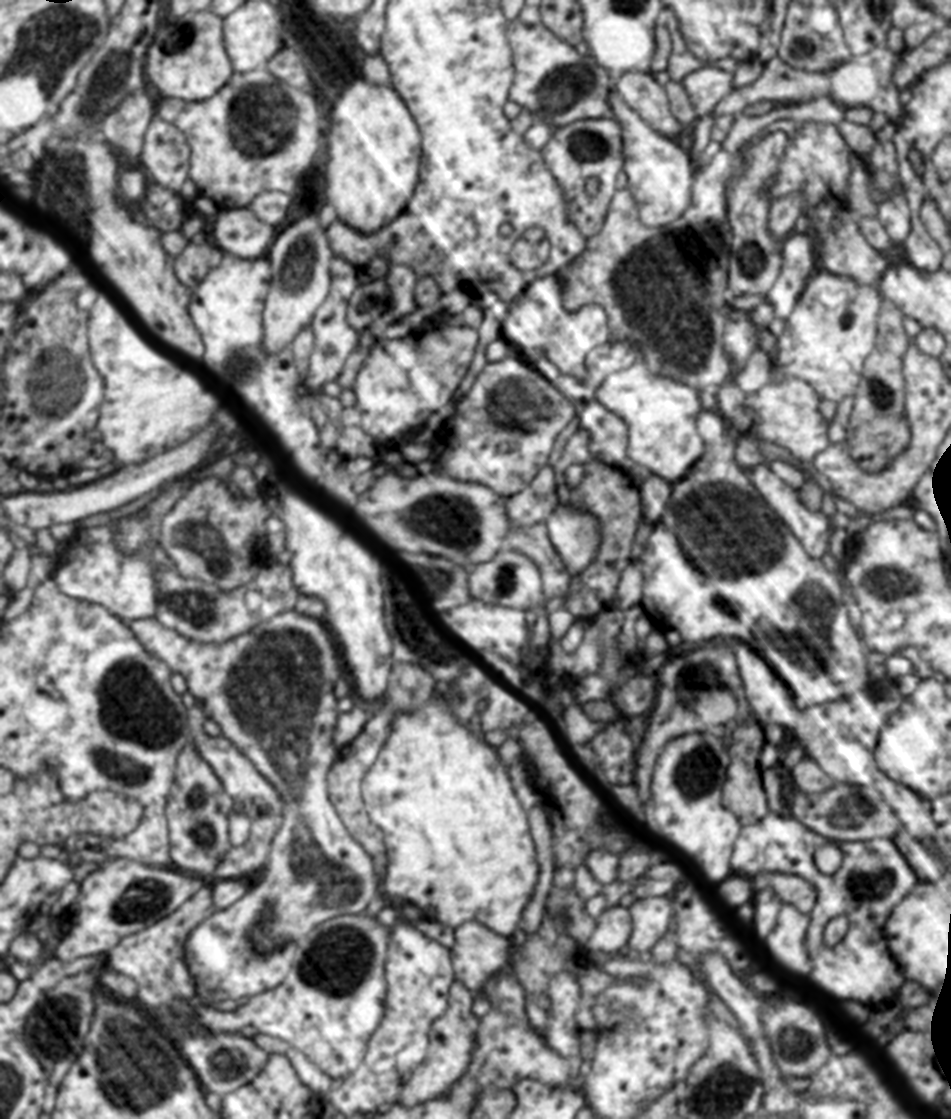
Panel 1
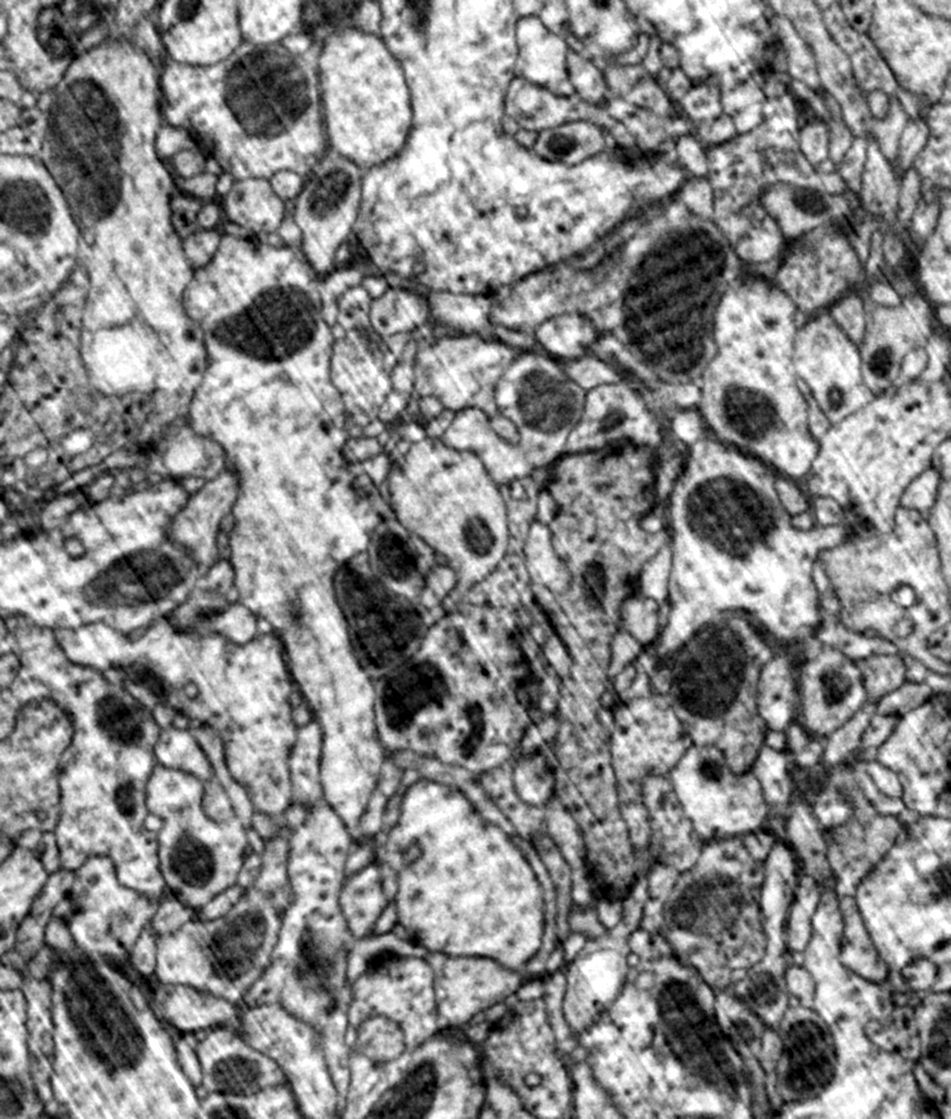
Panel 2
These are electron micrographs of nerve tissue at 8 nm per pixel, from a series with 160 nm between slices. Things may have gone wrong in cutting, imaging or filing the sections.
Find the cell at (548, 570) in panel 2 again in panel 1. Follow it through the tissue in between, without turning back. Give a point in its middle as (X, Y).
(533, 542)

